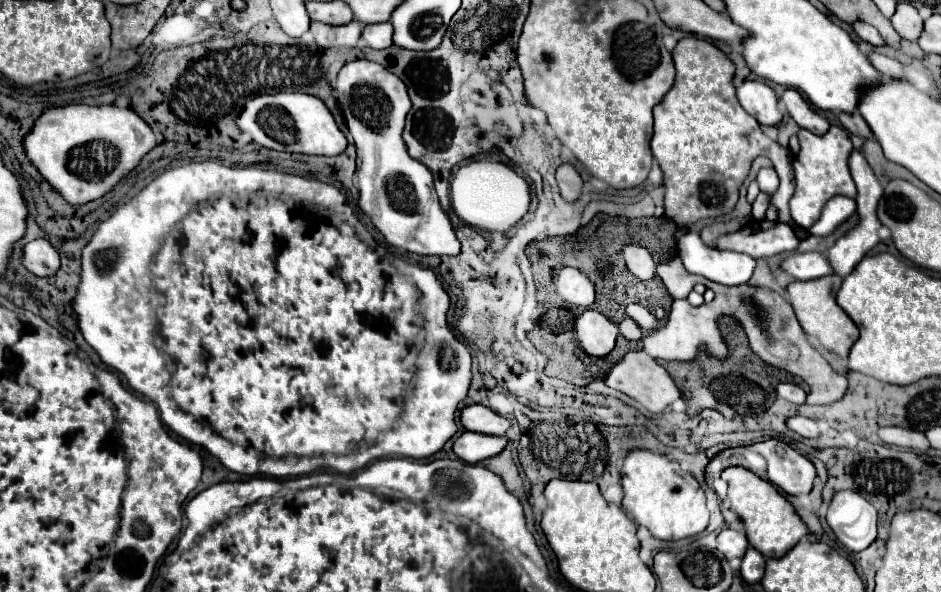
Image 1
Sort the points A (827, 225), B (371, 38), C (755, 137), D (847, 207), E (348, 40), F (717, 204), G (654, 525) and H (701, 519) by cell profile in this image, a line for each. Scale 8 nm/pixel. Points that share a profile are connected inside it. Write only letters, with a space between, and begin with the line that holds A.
A D
B
C F
E
G H

